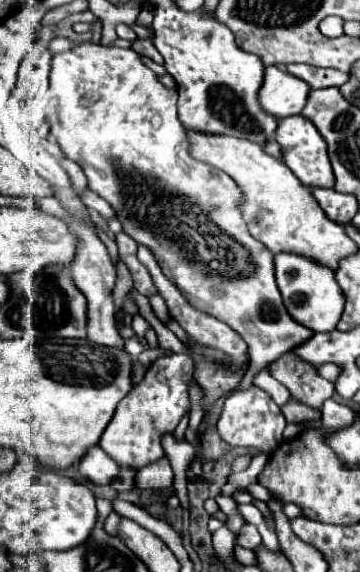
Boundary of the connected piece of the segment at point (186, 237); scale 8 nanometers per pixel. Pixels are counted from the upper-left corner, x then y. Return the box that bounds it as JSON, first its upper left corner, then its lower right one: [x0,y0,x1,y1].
[51,43,313,391]

